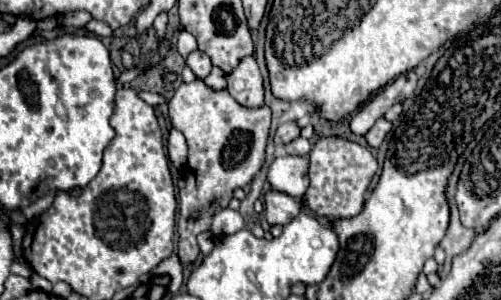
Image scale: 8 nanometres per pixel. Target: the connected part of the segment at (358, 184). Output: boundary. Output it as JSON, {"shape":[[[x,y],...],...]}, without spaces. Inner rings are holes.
{"shape":[[[321,138],[309,152],[309,188],[303,196],[305,206],[321,218],[353,218],[363,210],[365,190],[377,172],[377,160],[369,148],[343,138]]]}

